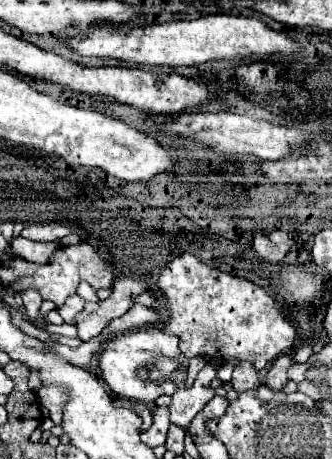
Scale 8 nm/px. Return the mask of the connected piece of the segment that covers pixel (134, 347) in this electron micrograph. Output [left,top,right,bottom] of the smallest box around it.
[99,329,185,403]

